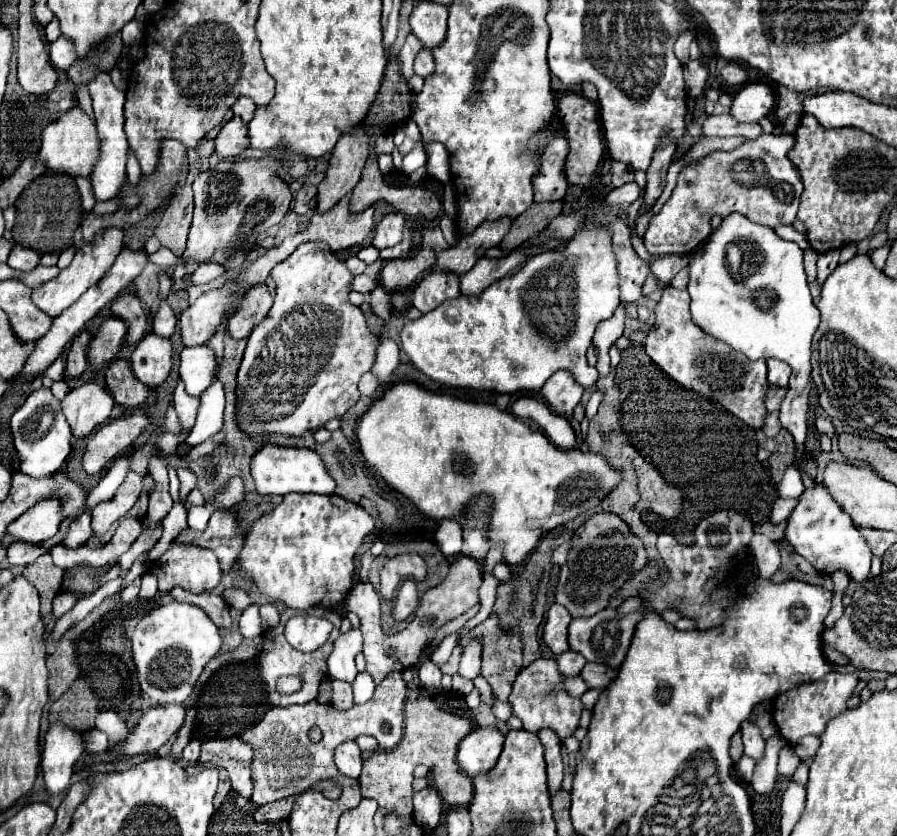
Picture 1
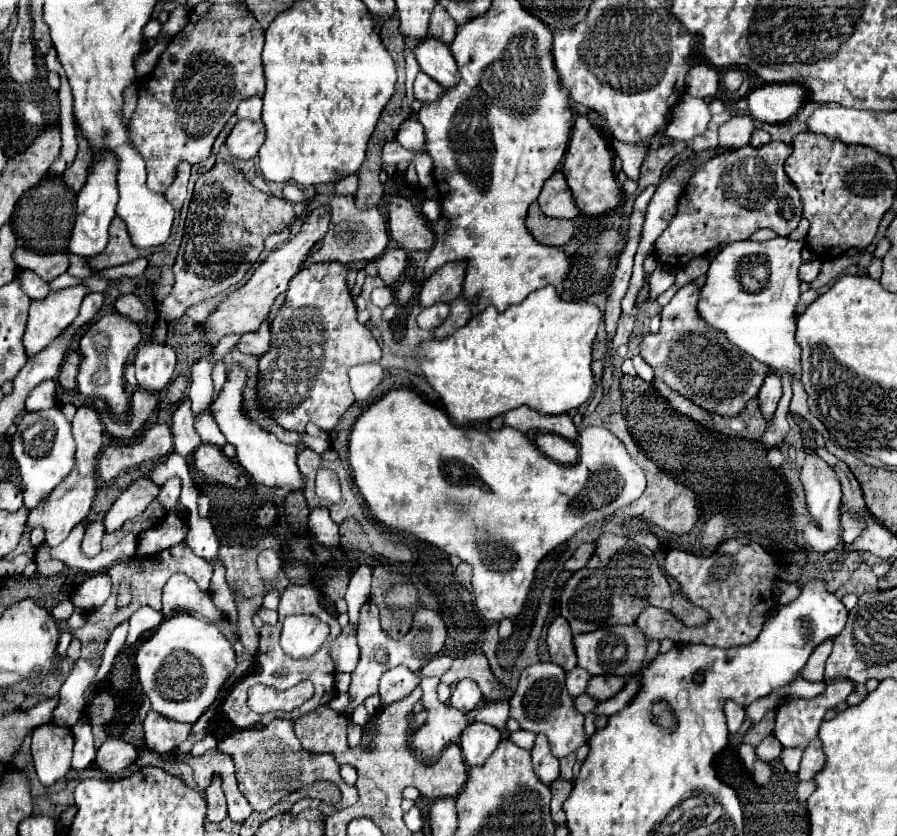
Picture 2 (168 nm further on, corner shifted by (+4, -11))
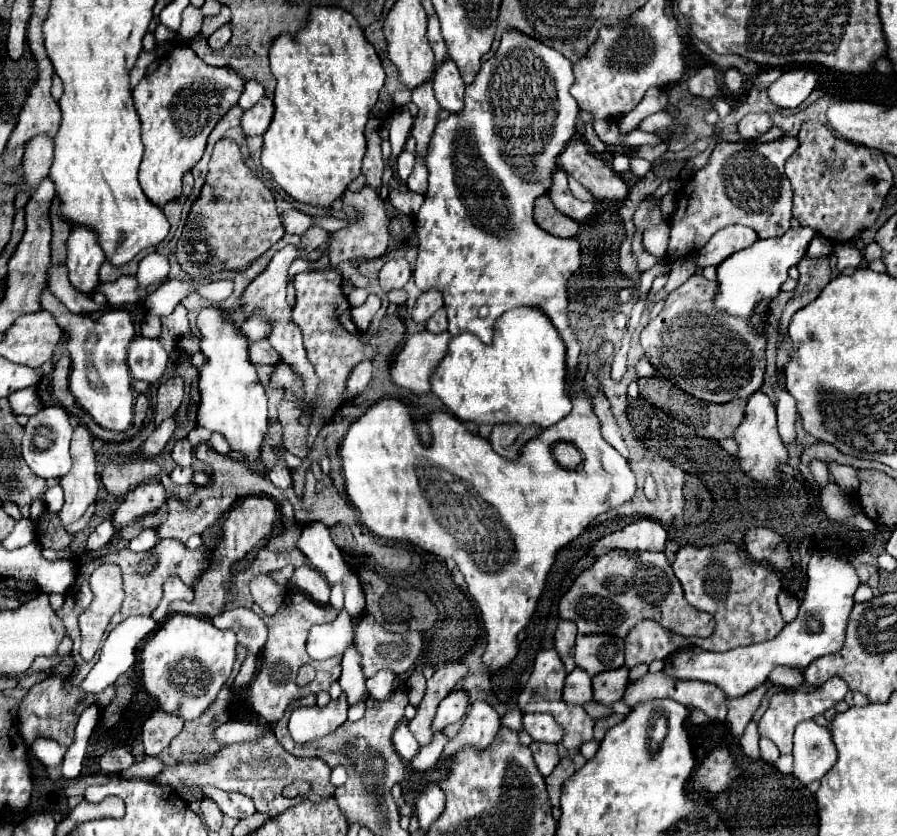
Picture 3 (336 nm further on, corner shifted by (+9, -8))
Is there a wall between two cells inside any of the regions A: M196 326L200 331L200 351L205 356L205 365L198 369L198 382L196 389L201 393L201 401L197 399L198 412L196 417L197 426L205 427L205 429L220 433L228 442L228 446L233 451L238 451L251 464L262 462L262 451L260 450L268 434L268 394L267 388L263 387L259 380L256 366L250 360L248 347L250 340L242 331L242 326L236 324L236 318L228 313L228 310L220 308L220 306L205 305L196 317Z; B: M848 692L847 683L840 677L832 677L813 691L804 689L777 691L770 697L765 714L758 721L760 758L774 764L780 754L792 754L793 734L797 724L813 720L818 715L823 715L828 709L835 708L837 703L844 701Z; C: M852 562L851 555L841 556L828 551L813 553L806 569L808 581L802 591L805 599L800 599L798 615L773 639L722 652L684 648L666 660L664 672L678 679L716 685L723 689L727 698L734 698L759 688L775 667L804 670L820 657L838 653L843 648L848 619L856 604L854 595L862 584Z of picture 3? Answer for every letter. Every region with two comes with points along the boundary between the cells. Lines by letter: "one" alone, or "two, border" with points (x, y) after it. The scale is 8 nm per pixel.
A: one
B: two, border (760, 737), (768, 738), (780, 753)
C: one

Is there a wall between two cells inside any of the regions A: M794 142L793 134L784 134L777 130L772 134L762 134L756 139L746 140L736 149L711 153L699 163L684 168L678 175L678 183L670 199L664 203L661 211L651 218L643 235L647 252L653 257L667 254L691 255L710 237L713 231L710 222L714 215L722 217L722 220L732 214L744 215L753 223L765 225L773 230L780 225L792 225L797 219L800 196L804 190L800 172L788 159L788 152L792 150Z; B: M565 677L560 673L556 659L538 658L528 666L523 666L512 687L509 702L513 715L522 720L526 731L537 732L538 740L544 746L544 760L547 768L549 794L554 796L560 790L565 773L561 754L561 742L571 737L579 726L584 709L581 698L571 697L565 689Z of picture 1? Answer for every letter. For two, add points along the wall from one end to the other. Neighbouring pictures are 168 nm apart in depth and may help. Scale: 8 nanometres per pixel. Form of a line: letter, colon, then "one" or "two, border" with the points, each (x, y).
A: one
B: two, border (536, 731), (542, 727), (549, 728), (558, 737), (560, 742)

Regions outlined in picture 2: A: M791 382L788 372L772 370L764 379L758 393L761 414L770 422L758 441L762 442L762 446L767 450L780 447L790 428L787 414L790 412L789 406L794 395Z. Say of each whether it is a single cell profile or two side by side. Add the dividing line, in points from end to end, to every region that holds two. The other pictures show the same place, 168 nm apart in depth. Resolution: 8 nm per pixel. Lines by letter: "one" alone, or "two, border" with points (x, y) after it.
A: two, border (771, 371), (781, 379), (782, 392), (772, 414), (772, 419), (769, 421)

